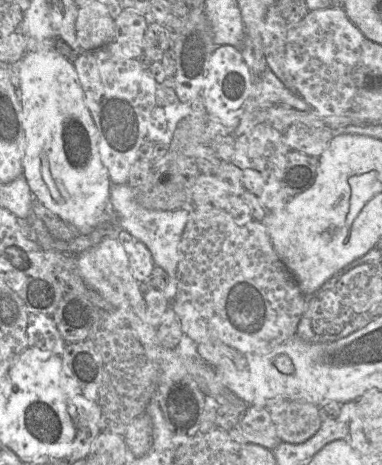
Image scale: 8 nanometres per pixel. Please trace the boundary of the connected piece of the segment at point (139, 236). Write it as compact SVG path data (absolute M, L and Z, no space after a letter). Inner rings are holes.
M111 184L110 203L112 216L115 216L119 228L129 232L137 241L144 243L152 255L155 266L164 269L169 278L176 279L179 263L179 244L188 222L190 209L174 211L146 209L137 202L135 190L127 184Z

